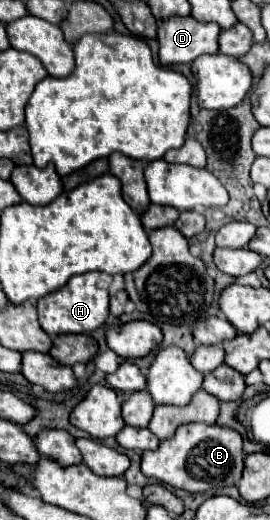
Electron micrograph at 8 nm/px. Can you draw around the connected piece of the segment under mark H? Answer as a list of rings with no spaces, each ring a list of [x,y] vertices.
[[[86,273],[86,275],[74,275],[62,291],[52,291],[44,299],[38,299],[38,321],[42,329],[50,335],[62,335],[62,333],[92,333],[100,325],[104,325],[108,313],[108,297],[112,277],[102,273]]]

